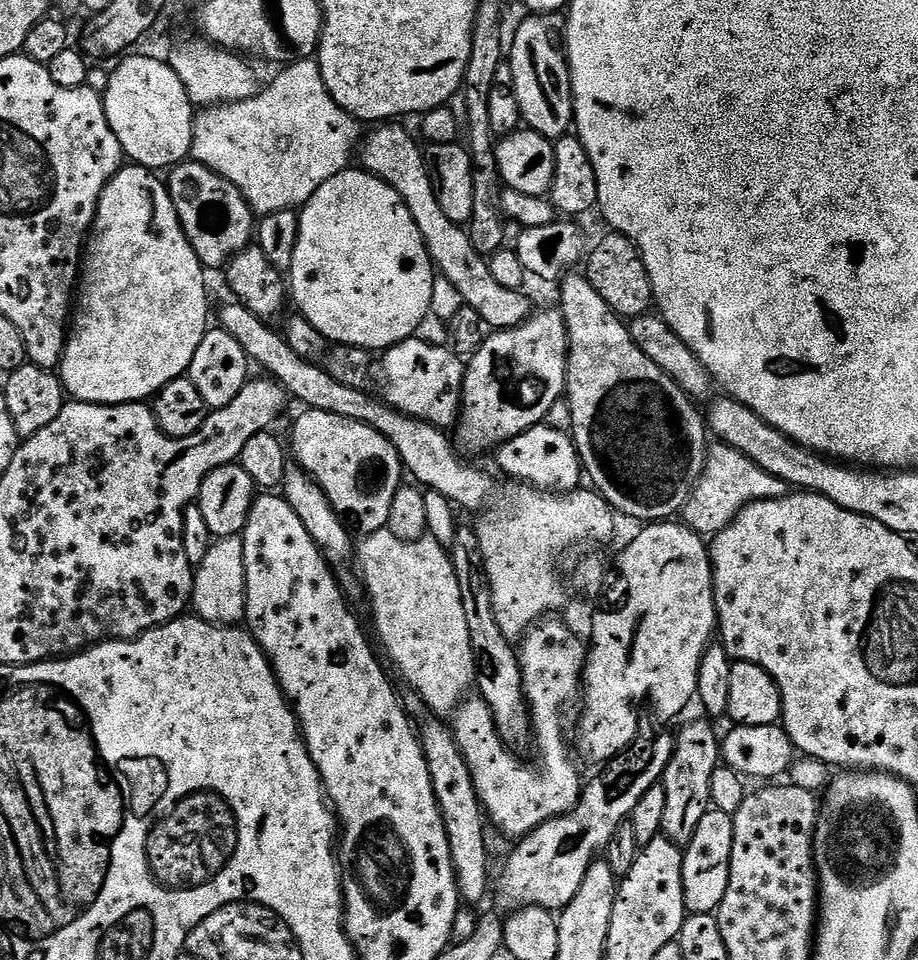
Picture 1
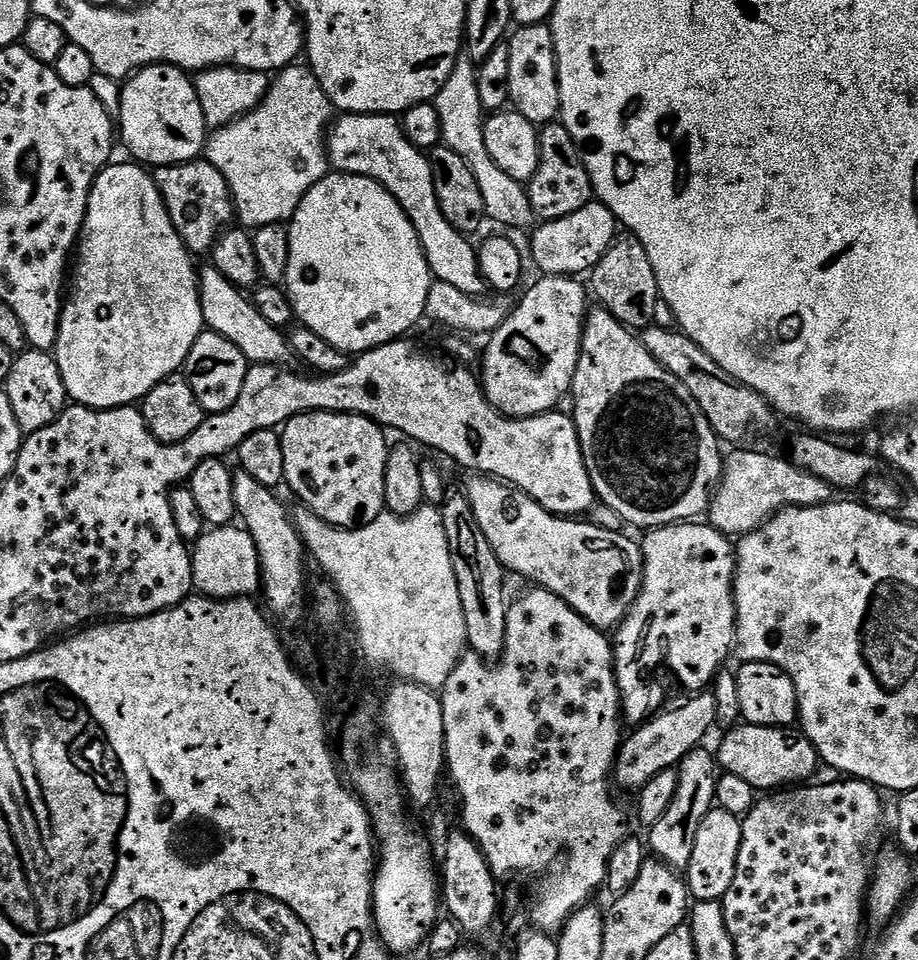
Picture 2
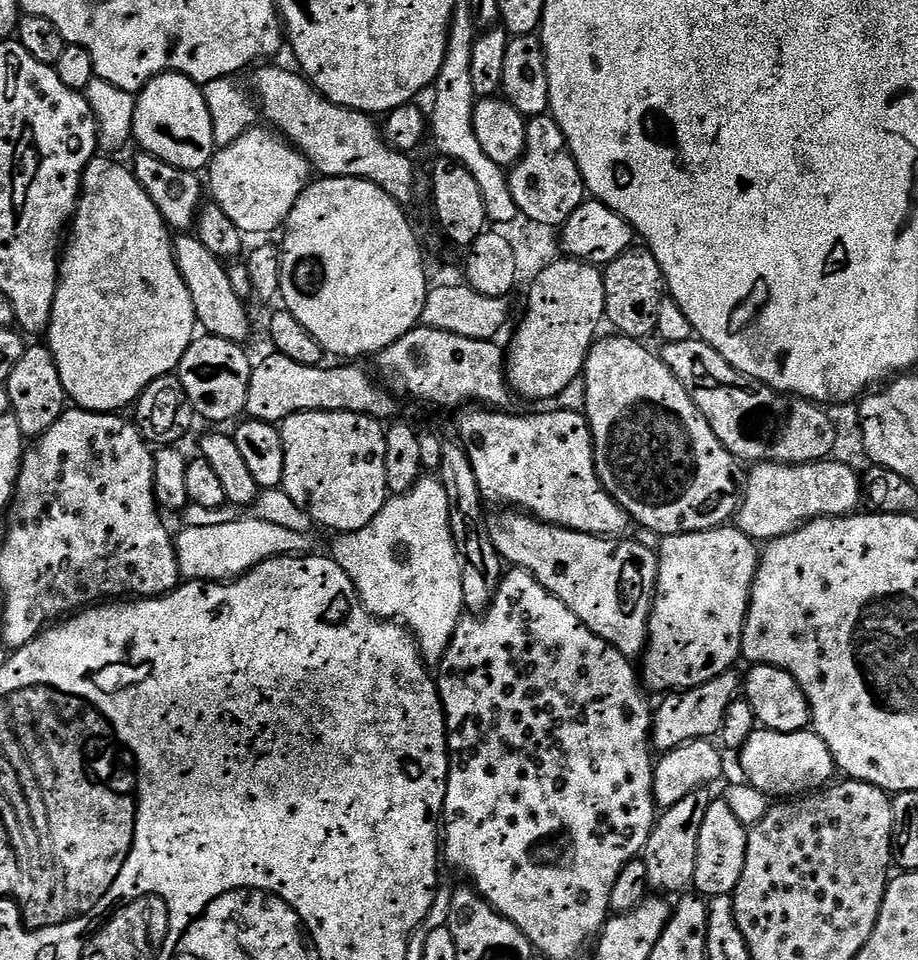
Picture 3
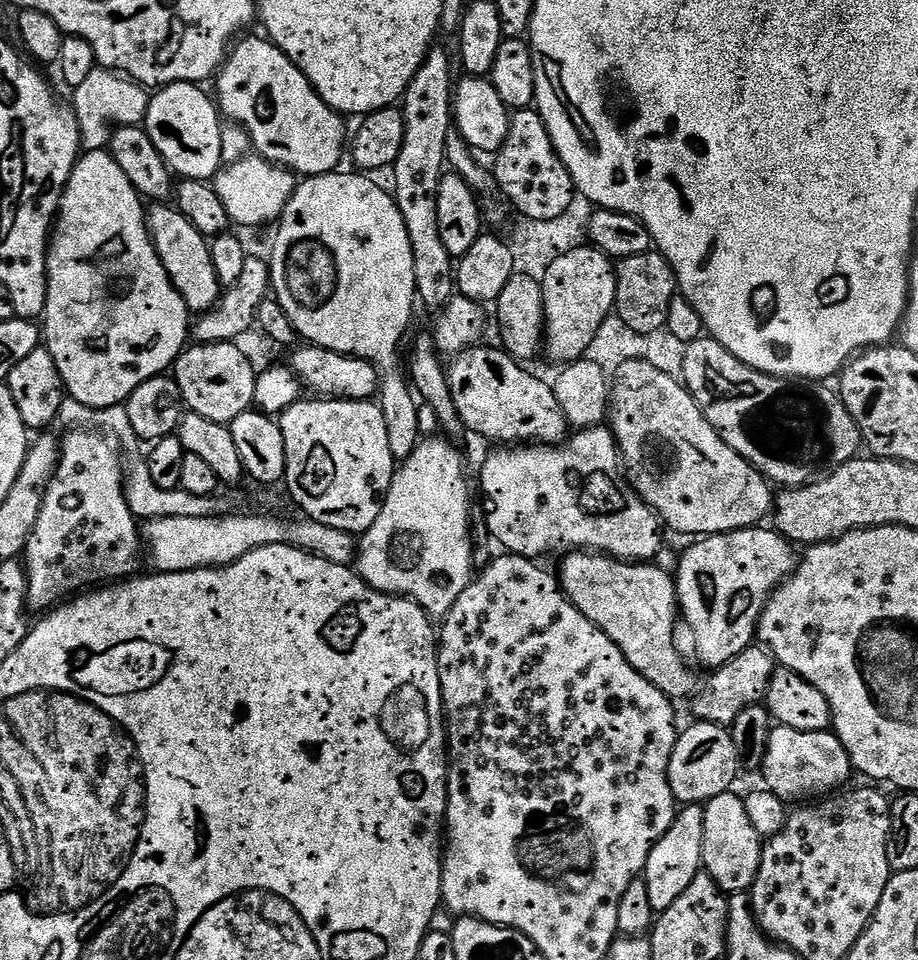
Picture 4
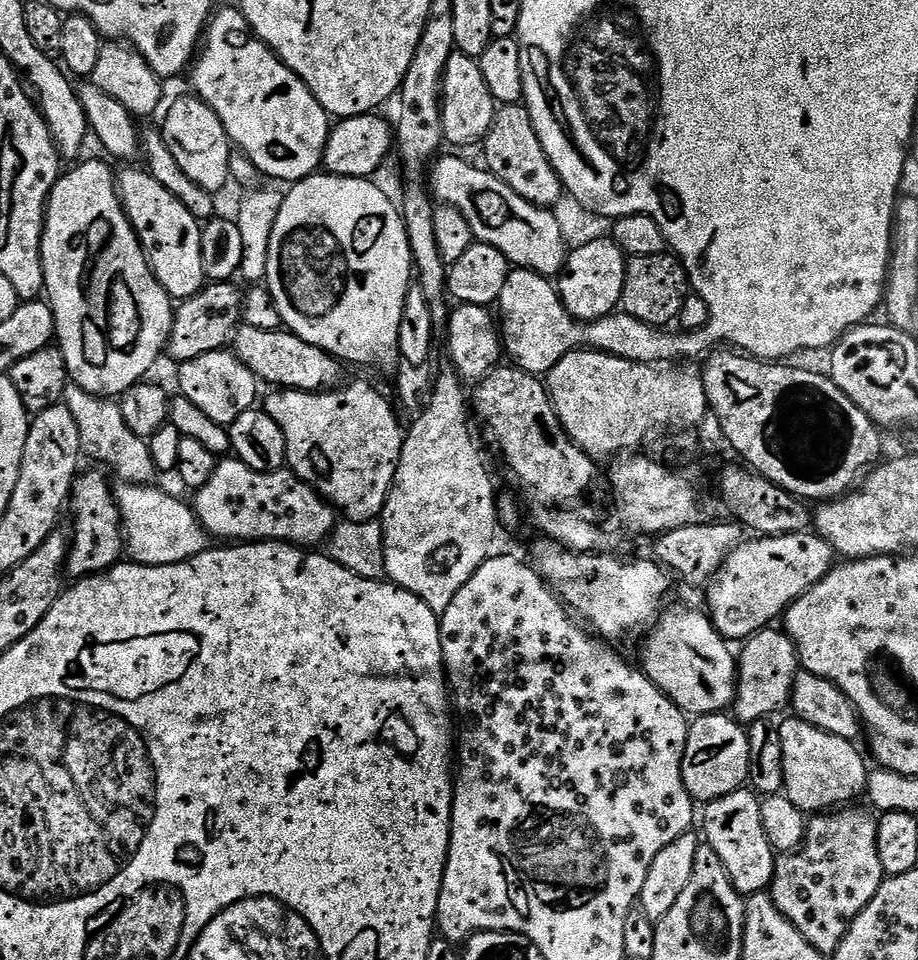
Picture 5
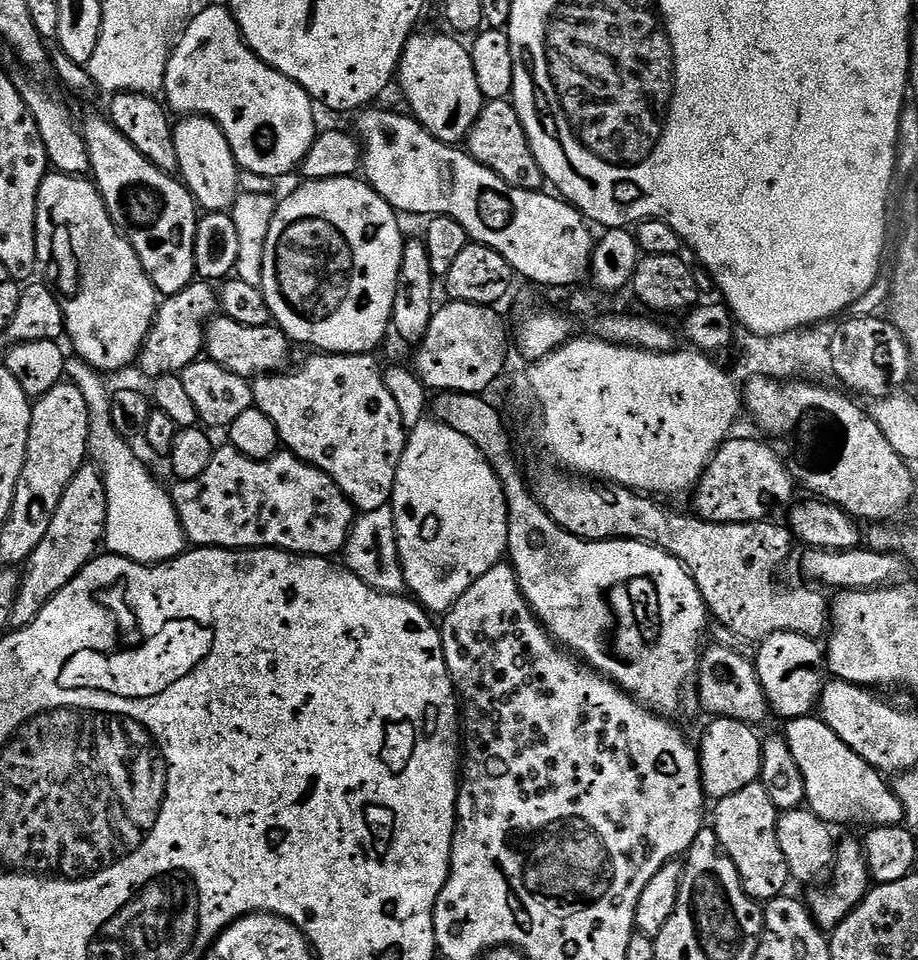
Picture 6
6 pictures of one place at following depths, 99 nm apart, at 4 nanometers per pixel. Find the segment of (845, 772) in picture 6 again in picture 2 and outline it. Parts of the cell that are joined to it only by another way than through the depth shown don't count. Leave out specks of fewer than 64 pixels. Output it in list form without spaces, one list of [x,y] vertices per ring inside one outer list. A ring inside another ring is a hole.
[[[739,723],[735,728],[729,728],[723,733],[724,741],[720,744],[718,751],[718,764],[727,775],[737,776],[750,782],[750,786],[757,790],[784,790],[789,786],[800,786],[811,781],[815,777],[818,767],[818,757],[814,746],[802,734],[788,736],[783,728],[763,728],[753,724]]]

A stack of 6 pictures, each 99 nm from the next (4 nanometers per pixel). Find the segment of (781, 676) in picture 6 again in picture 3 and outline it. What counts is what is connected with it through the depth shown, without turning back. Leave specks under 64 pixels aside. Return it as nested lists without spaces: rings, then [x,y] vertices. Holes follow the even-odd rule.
[[[736,670],[723,672],[718,678],[697,688],[681,691],[680,696],[668,696],[655,709],[652,721],[652,746],[657,753],[674,750],[689,740],[706,740],[719,737],[720,728],[726,718],[726,710],[732,700],[737,699],[742,688],[742,676]]]

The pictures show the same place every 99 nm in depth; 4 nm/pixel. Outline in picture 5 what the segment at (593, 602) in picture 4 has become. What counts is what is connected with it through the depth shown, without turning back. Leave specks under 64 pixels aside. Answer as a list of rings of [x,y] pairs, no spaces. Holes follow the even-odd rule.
[[[670,608],[661,611],[647,633],[649,636],[644,640],[644,675],[650,678],[650,682],[654,682],[654,686],[662,689],[689,717],[709,716],[731,709],[736,703],[738,660],[734,652],[728,649],[731,648],[729,641],[720,635],[719,630],[712,625],[711,616],[703,611],[700,613],[692,608]]]

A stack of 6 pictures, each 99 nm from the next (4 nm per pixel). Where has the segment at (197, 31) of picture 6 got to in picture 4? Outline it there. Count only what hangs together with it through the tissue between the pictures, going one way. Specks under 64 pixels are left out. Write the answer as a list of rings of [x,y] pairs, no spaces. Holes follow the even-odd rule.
[[[245,35],[240,45],[229,51],[218,75],[215,77],[215,99],[221,113],[233,125],[240,125],[252,139],[253,149],[265,160],[278,168],[286,168],[297,177],[324,176],[341,167],[340,159],[346,156],[346,136],[344,140],[344,120],[312,88],[312,83],[290,62],[290,58],[271,40],[260,36]]]

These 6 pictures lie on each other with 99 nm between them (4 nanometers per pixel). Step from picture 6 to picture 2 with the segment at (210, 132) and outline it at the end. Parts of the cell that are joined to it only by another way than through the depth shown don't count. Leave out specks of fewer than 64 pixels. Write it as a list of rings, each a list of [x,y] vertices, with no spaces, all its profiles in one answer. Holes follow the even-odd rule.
[[[149,64],[132,73],[123,81],[120,92],[120,120],[118,116],[118,136],[124,139],[133,161],[144,166],[171,166],[188,164],[205,155],[210,135],[207,122],[204,121],[202,105],[196,93],[193,77],[185,69],[175,64]]]

